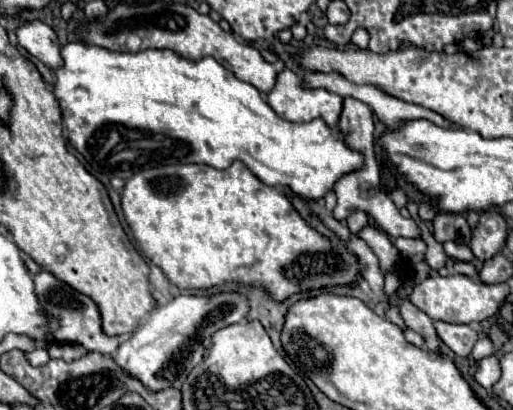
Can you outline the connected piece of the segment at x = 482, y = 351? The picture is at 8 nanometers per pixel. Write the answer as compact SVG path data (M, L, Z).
M481 339L481 341L477 341L475 343L475 347L473 347L473 351L471 351L471 359L475 359L475 361L479 361L479 359L483 359L483 357L487 357L487 355L491 355L491 351L493 351L493 345L491 345L491 341L489 339Z

